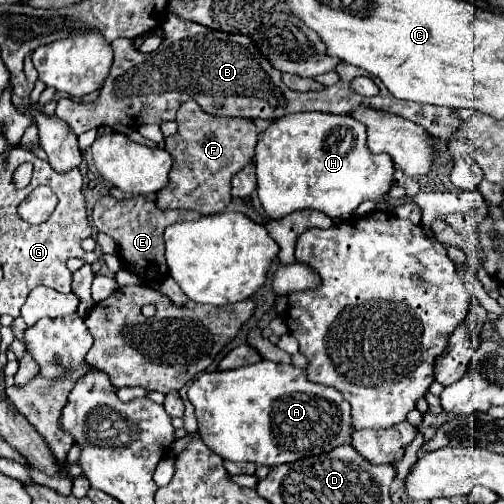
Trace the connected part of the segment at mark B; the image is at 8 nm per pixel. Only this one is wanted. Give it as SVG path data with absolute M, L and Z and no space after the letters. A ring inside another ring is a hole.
M167 14L167 20L163 20L163 44L157 48L157 52L151 54L141 54L133 48L133 42L127 38L119 38L111 44L115 58L111 64L111 72L109 72L109 80L105 80L103 90L99 94L99 98L93 104L79 104L67 98L61 98L57 102L57 110L55 116L59 116L63 122L67 122L71 126L71 130L81 136L87 130L99 128L99 126L109 126L113 128L115 124L125 124L125 126L139 126L139 124L161 124L165 120L175 120L175 112L179 110L179 106L183 102L187 102L189 98L193 98L195 102L201 104L201 108L205 112L227 112L227 116L239 116L239 118L279 118L285 116L289 112L331 112L331 114L349 114L357 104L373 104L373 108L377 110L385 110L391 114L399 114L407 120L413 120L415 124L423 126L429 134L437 136L439 140L447 142L453 134L453 130L459 126L459 118L453 114L451 108L435 108L431 104L411 104L407 100L395 100L395 96L391 96L391 92L387 92L387 88L381 88L381 92L373 98L361 96L351 88L351 80L357 76L369 76L367 72L363 72L361 68L349 66L349 64L339 64L335 68L335 72L339 72L341 82L337 82L335 86L323 88L321 92L293 92L289 90L281 78L275 78L275 68L271 62L267 62L265 58L259 58L261 50L257 48L257 44L251 40L251 36L247 34L227 34L227 32L219 32L213 28L207 28L203 24L195 24L191 20L183 20L179 16Z

